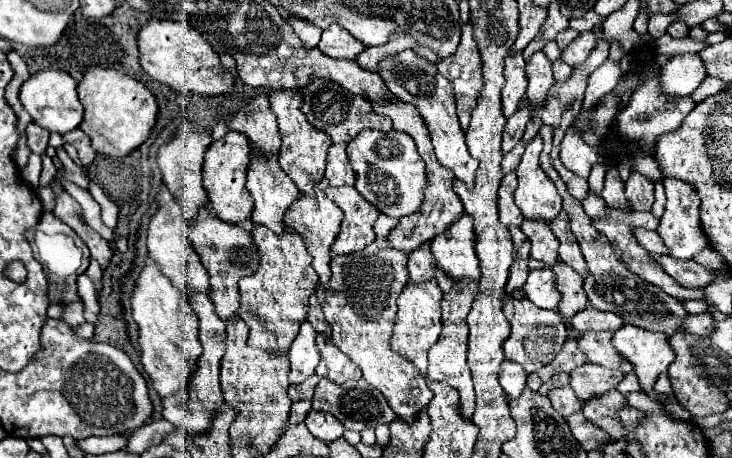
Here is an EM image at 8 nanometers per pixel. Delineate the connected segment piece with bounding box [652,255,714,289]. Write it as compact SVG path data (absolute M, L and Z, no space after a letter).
M652 255L652 257L683 287L698 289L714 281L714 271L704 269L696 261L678 261L678 259L670 259L670 255Z

